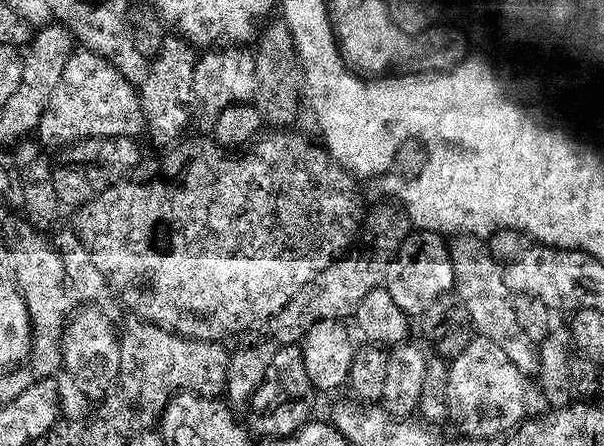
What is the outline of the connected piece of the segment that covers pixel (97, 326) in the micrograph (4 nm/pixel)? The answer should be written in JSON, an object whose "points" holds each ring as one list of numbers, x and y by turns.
{"points":[[86,307,77,310,65,322,65,332,61,338,60,360,65,361,65,369,73,380,73,385,93,403,100,402,105,392,115,383,121,362,121,343,118,330,109,322,110,314,100,307]]}

